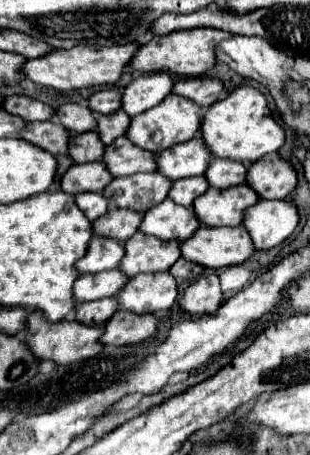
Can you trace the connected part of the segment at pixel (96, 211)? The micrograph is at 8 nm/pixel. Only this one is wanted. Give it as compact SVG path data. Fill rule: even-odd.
M81 193L75 197L75 203L89 221L95 221L97 217L107 213L107 205L105 205L105 199L101 197L101 193Z

